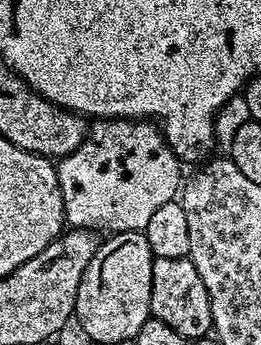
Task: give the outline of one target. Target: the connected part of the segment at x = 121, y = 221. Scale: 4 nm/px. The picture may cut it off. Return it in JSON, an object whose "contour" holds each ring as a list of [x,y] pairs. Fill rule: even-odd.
{"contour":[[[145,119],[93,123],[82,146],[63,157],[56,170],[64,202],[64,219],[73,229],[91,230],[96,234],[139,232],[162,206],[166,206],[166,202],[177,199],[176,167],[178,161],[172,147],[155,123]]]}

